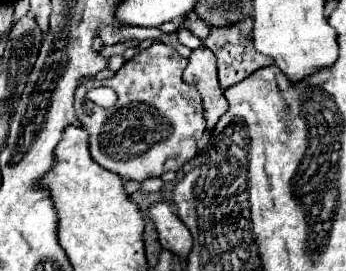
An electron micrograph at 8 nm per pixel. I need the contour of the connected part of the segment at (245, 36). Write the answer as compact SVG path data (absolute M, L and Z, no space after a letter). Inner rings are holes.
M242 19L232 27L210 27L204 45L214 51L218 59L220 87L232 87L252 75L256 69L274 63L272 57L258 53L252 45L252 21Z

